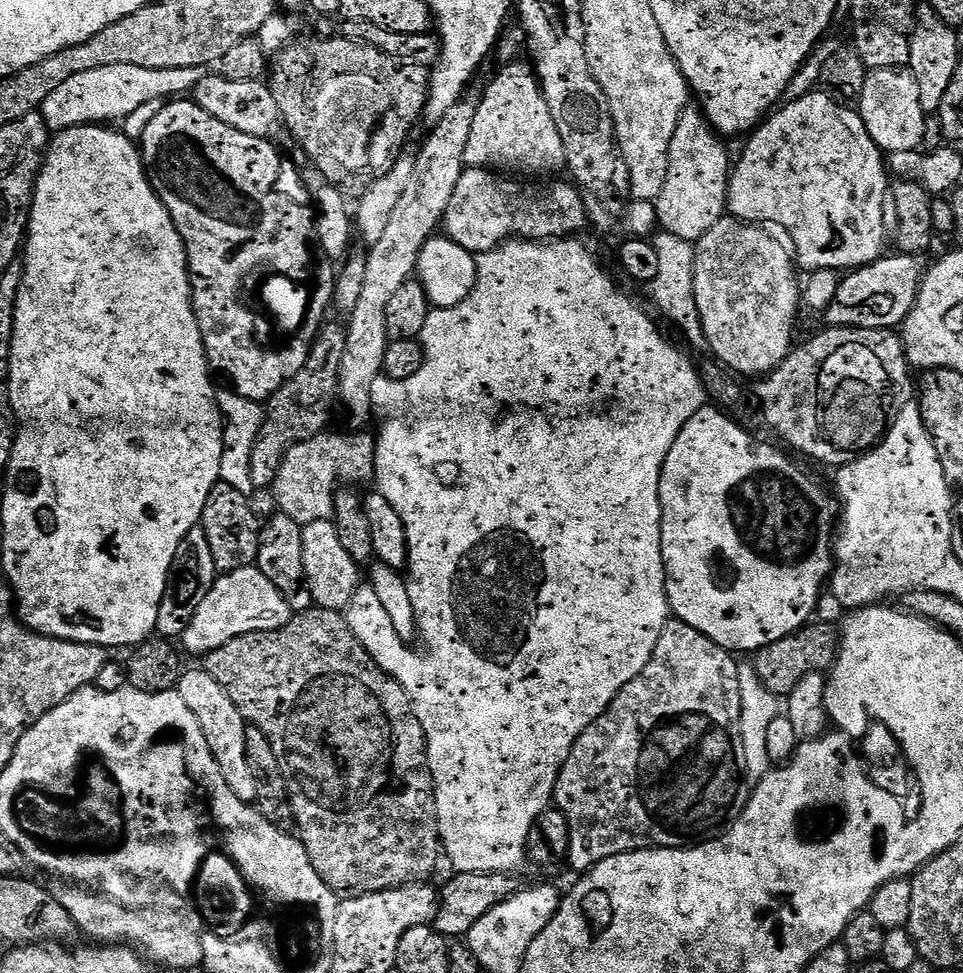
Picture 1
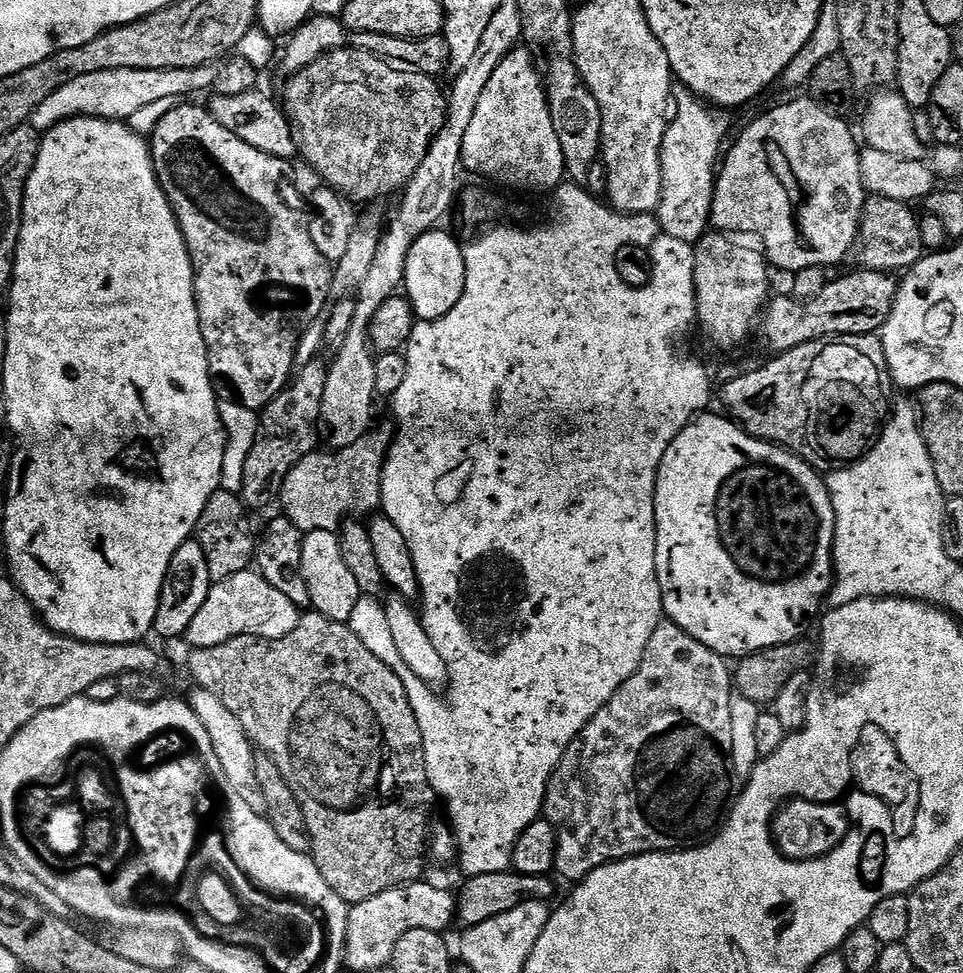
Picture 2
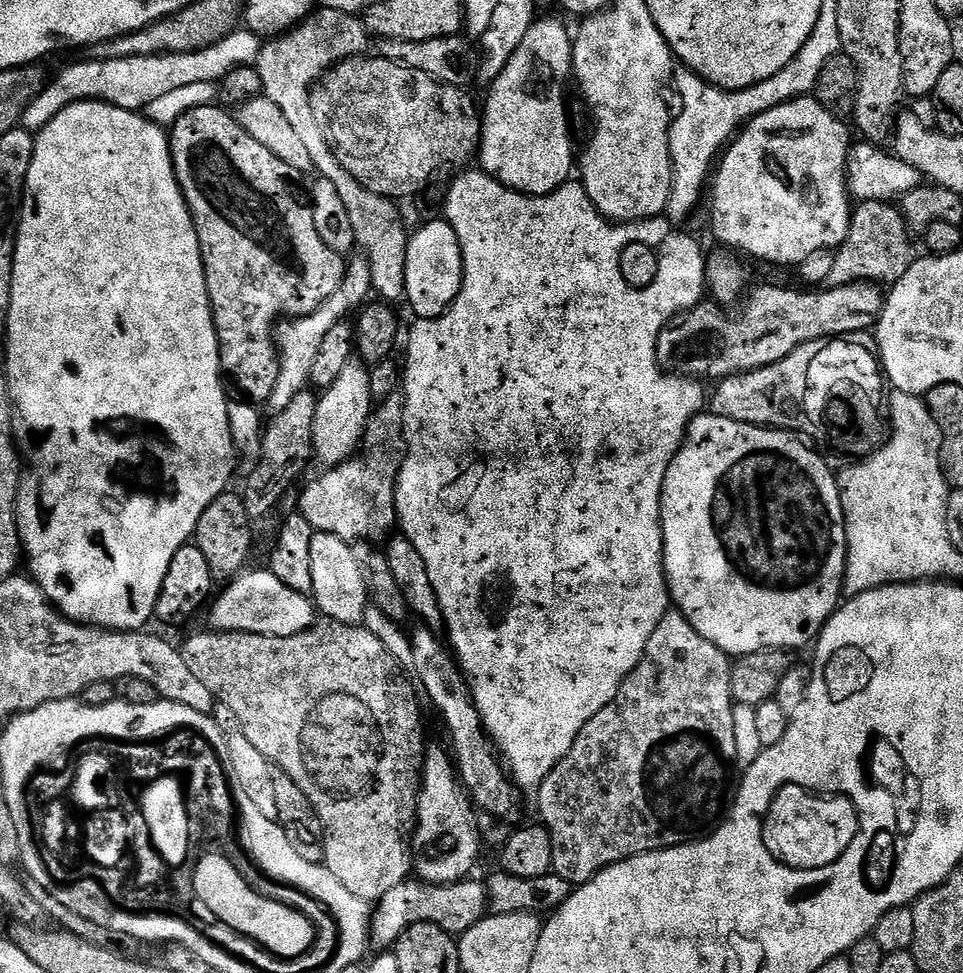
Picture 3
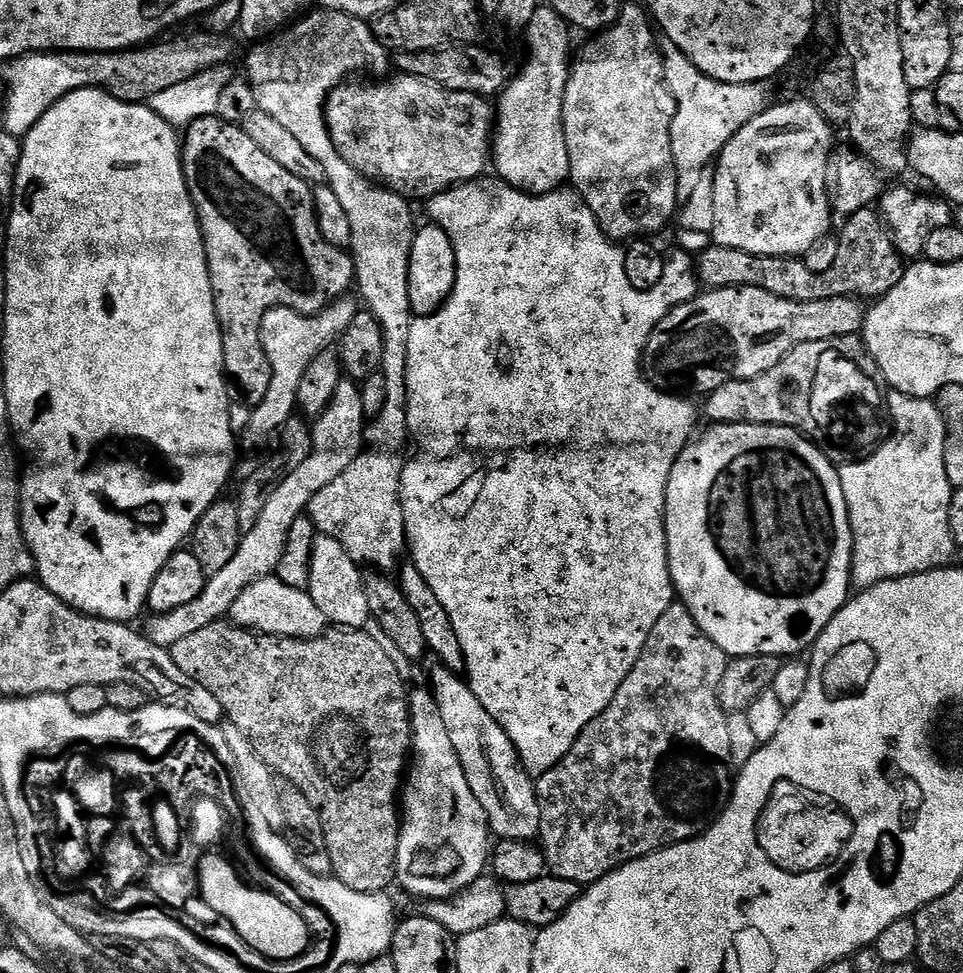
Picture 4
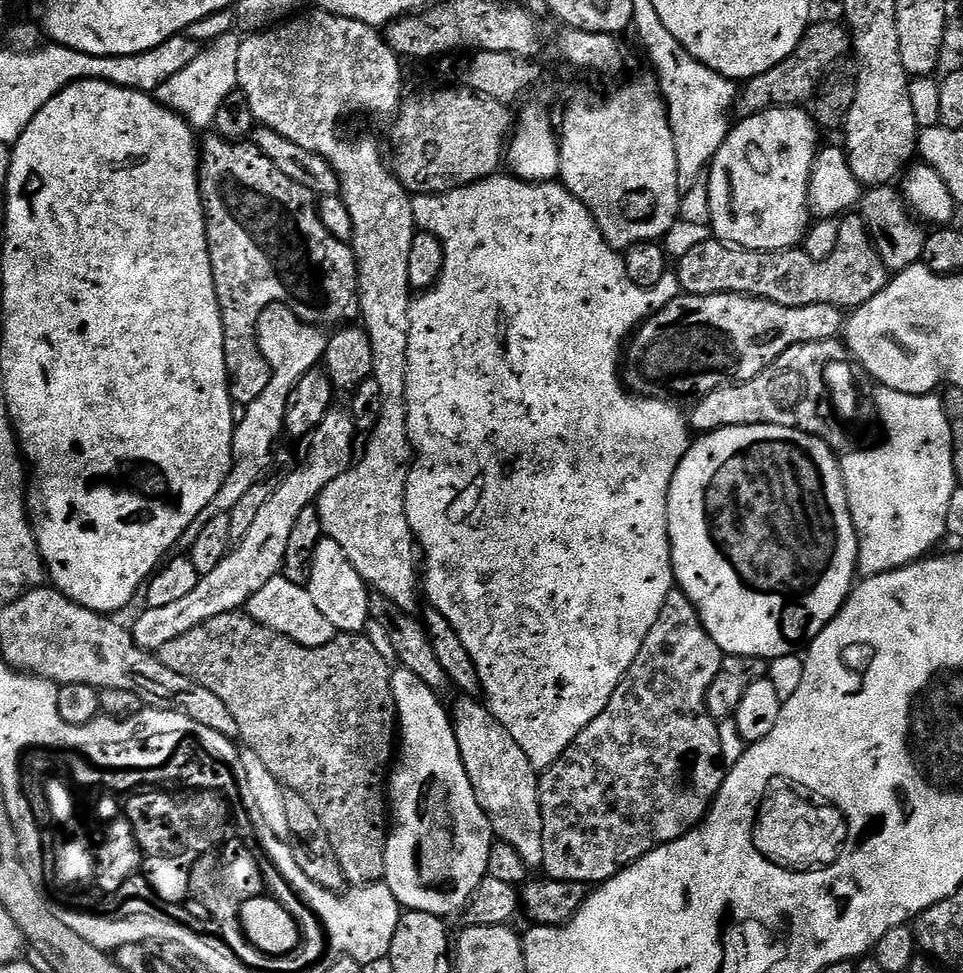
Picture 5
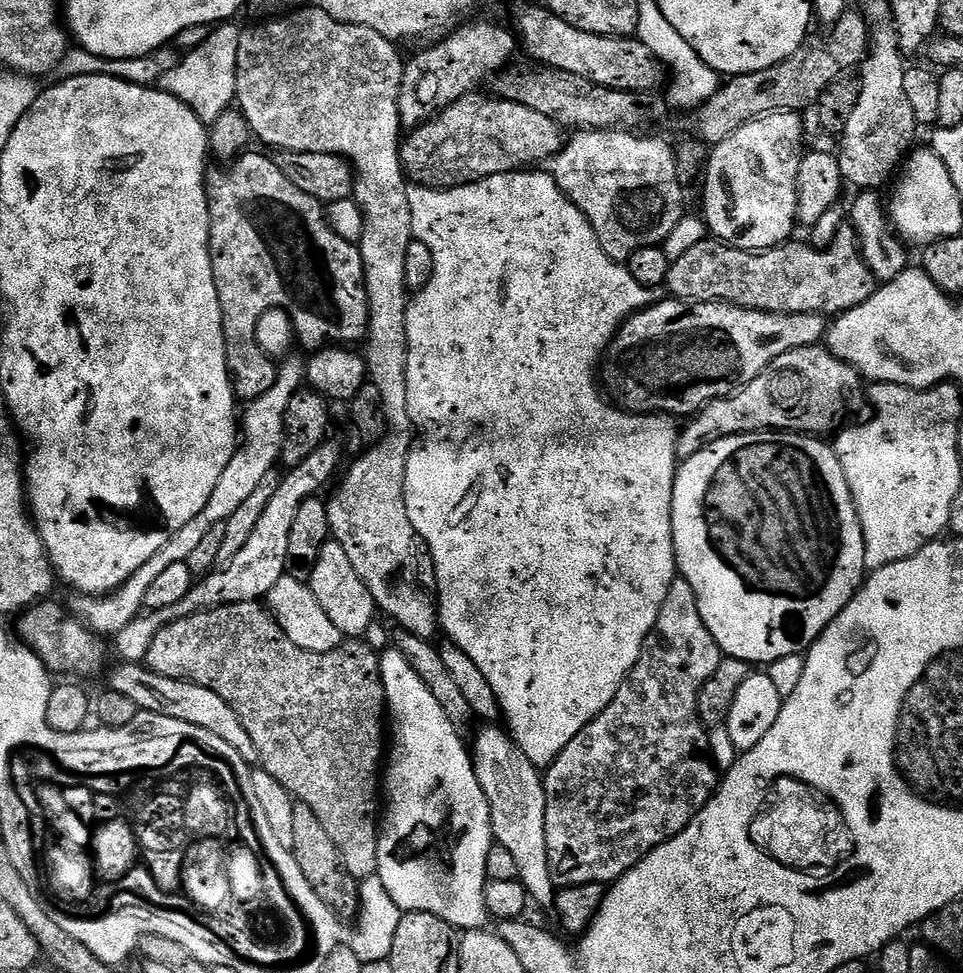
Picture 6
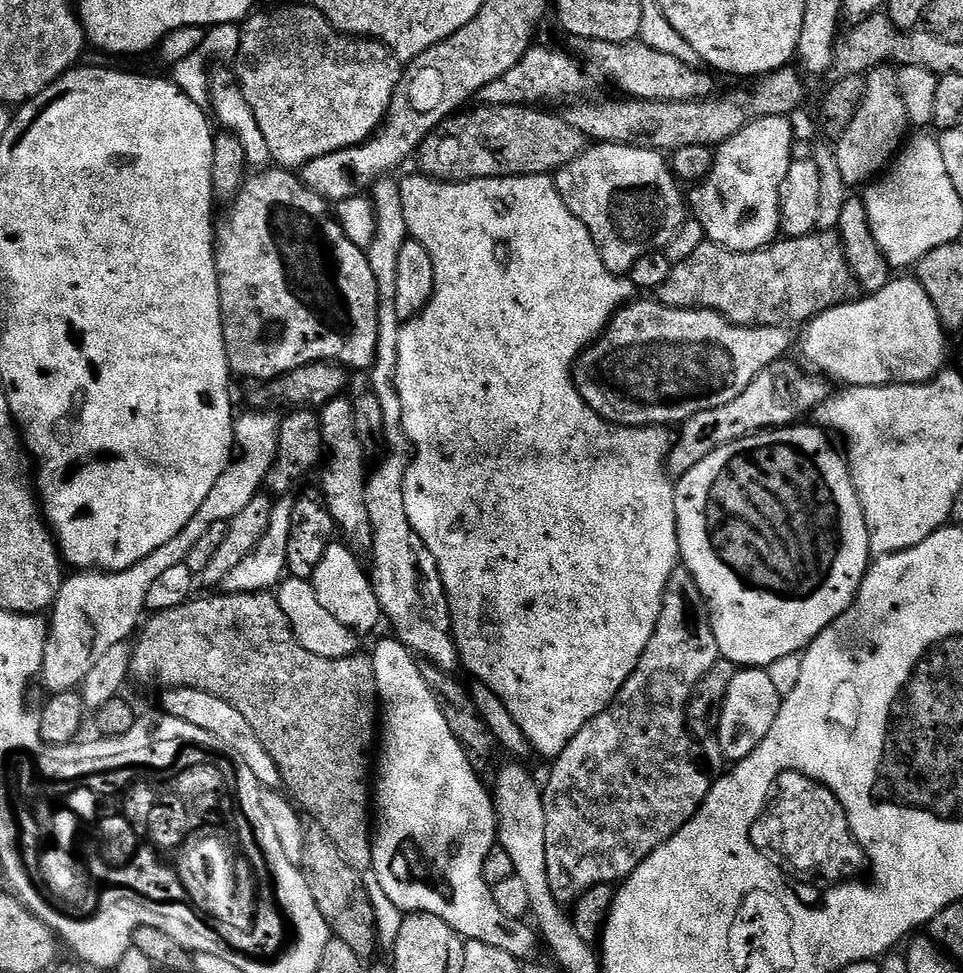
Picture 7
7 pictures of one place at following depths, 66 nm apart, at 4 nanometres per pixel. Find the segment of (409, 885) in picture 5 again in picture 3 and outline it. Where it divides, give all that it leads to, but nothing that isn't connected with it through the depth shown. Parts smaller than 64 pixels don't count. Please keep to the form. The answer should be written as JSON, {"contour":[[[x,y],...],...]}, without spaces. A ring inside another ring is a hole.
{"contour":[[[429,747],[424,754],[424,770],[420,778],[420,801],[416,807],[416,827],[412,834],[412,872],[425,884],[457,884],[465,879],[480,856],[480,832],[476,829],[474,804],[458,779],[454,760],[440,748]]]}

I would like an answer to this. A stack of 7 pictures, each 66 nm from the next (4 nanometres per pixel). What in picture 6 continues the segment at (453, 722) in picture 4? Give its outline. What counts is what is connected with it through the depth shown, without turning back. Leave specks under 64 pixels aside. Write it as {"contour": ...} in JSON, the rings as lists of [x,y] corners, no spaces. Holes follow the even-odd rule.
{"contour":[[[484,726],[476,736],[476,741],[471,741],[470,755],[472,765],[476,771],[478,782],[482,786],[482,794],[486,794],[486,802],[490,806],[492,819],[492,835],[495,843],[506,846],[506,851],[514,857],[518,866],[518,880],[520,885],[528,892],[528,899],[533,905],[540,908],[551,909],[556,902],[557,886],[552,881],[550,862],[546,854],[546,790],[541,769],[536,768],[530,758],[526,758],[524,751],[519,748],[516,741],[503,727]]]}

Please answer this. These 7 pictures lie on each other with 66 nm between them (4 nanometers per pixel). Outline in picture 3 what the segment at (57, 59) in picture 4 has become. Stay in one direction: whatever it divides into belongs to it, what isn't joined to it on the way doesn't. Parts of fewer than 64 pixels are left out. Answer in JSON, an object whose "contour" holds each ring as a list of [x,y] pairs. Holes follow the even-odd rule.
{"contour":[[[237,30],[222,38],[216,44],[206,46],[197,52],[166,52],[163,56],[135,56],[134,58],[120,58],[118,60],[94,60],[85,58],[81,64],[72,64],[64,68],[56,77],[49,79],[43,89],[36,93],[34,99],[25,107],[22,113],[23,127],[29,130],[39,130],[54,118],[66,106],[70,106],[79,100],[100,100],[103,104],[113,104],[122,110],[140,112],[150,106],[150,102],[157,101],[159,97],[182,86],[194,83],[210,83],[215,85],[223,80],[226,74],[230,74],[236,68],[250,68],[255,65],[260,56],[262,47],[261,37],[247,30]]]}

